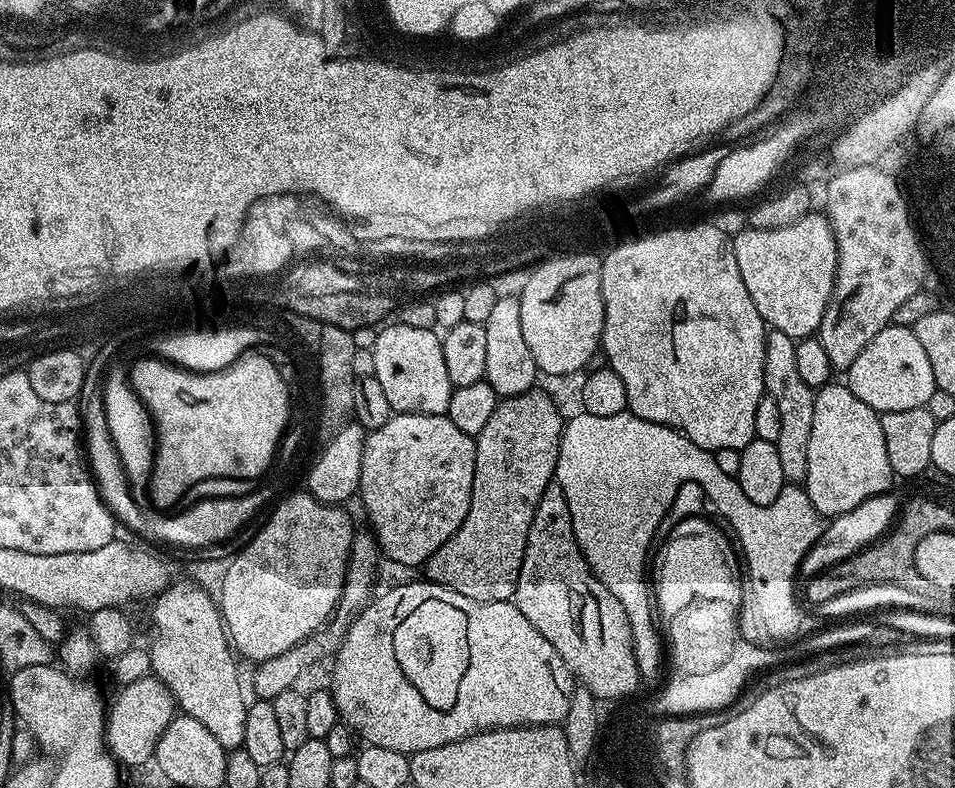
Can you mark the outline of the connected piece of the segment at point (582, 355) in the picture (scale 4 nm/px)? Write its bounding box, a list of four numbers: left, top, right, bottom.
[518,251,604,376]

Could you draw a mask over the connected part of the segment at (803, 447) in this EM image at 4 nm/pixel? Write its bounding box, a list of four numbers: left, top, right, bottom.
[764,331,816,482]

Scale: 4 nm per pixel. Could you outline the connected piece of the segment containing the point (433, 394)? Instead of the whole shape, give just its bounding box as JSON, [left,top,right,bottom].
[372,322,453,416]

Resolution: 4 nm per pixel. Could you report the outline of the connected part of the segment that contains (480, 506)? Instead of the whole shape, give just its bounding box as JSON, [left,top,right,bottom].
[426,390,565,602]

